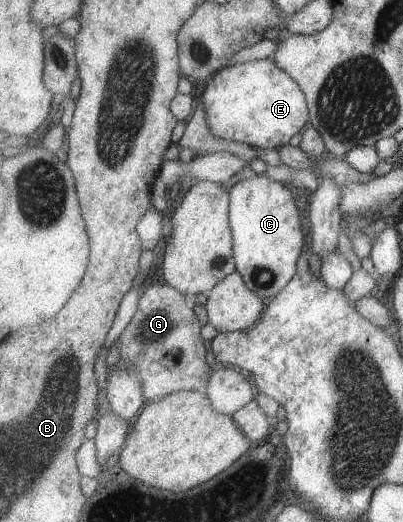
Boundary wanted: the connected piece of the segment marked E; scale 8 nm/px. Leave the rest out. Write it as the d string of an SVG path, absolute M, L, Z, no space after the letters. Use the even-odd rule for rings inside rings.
M272 57L228 64L207 83L200 96L210 132L216 138L242 142L252 148L280 150L294 134L310 124L309 103L301 86Z

